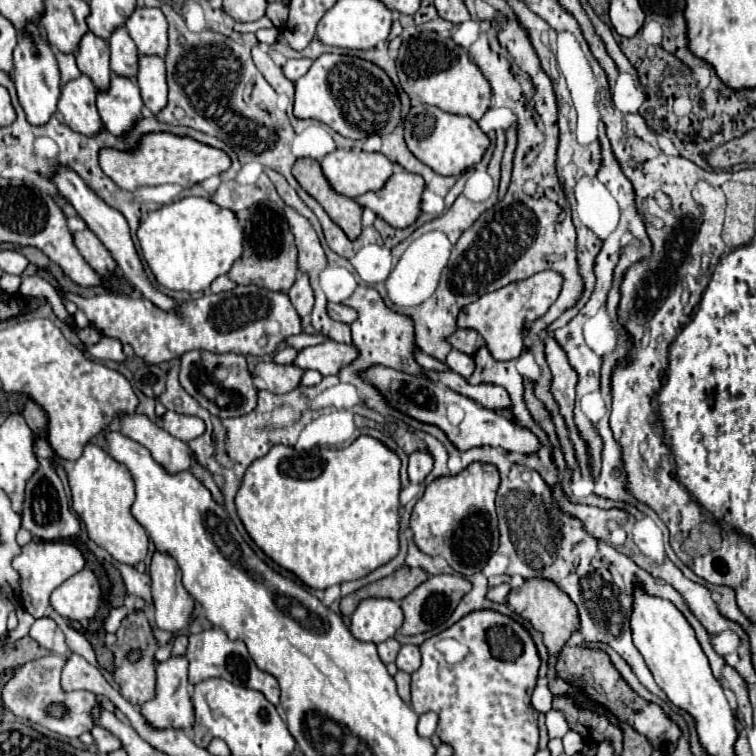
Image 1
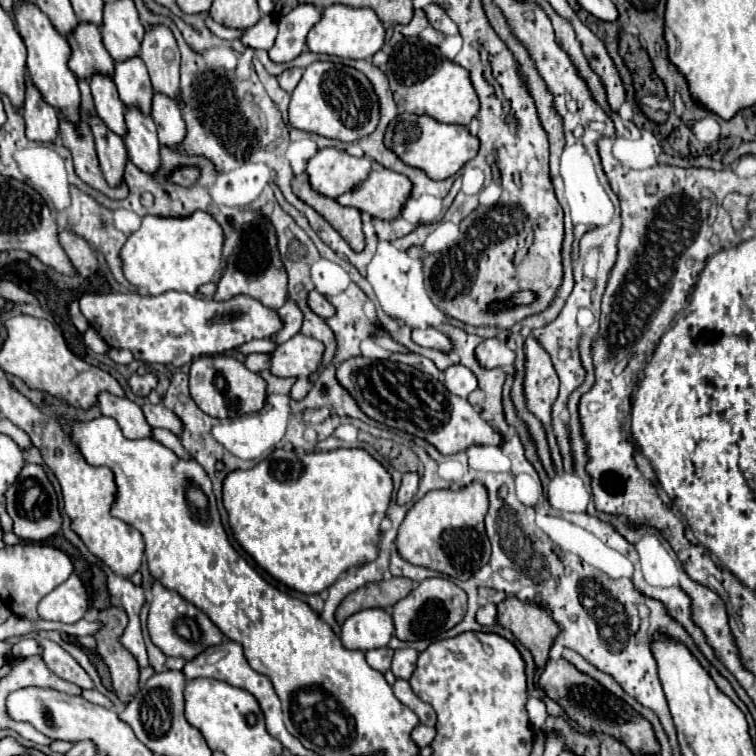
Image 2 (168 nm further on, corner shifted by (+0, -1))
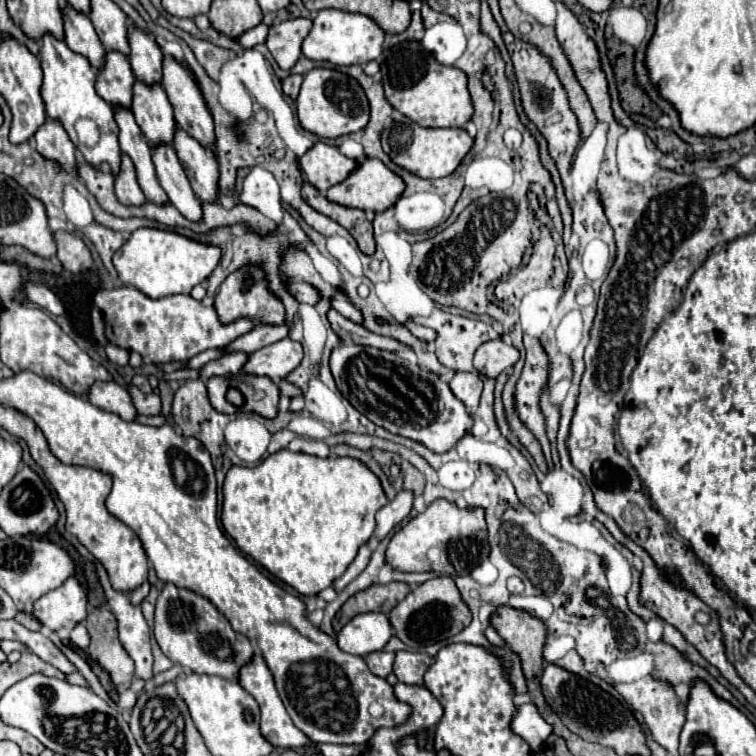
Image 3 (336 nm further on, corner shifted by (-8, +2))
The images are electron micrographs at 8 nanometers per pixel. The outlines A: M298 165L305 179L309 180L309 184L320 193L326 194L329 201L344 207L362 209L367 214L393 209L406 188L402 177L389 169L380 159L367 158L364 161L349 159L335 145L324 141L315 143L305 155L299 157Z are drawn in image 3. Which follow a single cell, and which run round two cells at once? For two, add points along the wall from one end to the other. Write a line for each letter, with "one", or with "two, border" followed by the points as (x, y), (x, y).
A: two, border (358, 161), (357, 167), (343, 180), (334, 184), (326, 194)

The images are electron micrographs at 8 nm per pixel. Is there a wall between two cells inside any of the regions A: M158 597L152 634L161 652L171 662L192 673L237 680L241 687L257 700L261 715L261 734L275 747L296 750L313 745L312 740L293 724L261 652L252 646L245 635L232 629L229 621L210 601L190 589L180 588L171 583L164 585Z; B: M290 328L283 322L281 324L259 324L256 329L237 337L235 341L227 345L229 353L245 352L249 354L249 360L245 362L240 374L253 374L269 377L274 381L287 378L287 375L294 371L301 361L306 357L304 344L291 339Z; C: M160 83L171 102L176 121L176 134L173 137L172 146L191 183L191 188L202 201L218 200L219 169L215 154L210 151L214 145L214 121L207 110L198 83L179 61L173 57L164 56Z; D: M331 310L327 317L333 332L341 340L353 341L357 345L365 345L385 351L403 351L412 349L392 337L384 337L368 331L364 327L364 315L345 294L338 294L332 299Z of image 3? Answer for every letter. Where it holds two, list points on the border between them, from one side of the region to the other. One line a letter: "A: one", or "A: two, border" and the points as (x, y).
A: two, border (255, 649), (248, 661), (237, 671), (236, 679)
B: two, border (288, 336), (258, 348), (249, 354)
C: two, border (176, 126), (178, 125), (183, 128), (209, 150)
D: two, border (332, 308), (346, 318), (363, 324)

